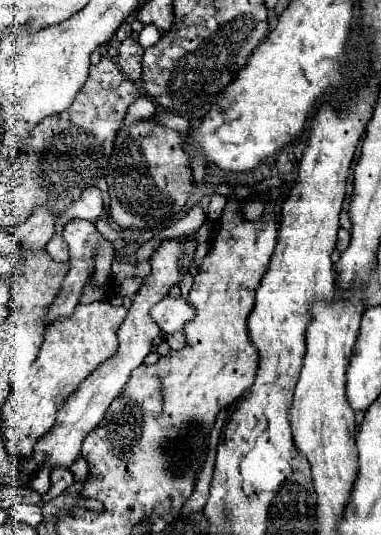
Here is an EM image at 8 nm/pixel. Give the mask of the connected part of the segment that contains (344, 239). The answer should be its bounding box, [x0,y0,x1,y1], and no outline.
[334,228,350,264]

